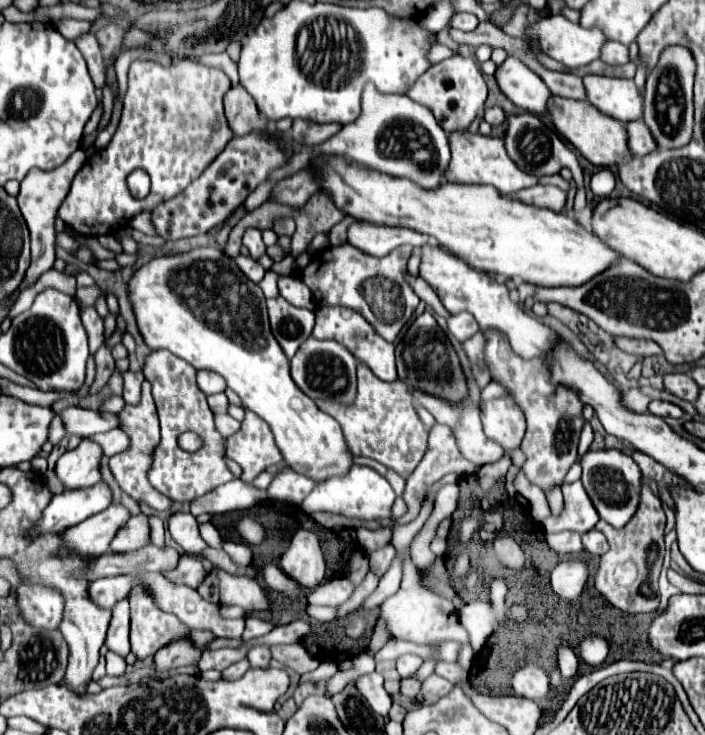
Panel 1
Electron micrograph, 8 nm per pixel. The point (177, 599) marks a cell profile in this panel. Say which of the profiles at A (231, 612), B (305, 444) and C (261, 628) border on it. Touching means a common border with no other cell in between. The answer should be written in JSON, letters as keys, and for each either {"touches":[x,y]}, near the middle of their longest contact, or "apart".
{"A":{"touches":[227,617]},"B":"apart","C":{"touches":[244,628]}}

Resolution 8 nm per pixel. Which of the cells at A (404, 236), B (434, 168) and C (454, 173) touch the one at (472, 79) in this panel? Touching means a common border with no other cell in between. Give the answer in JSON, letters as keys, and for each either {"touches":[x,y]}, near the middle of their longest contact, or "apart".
{"A":"apart","B":{"touches":[430,111]},"C":{"touches":[458,132]}}

